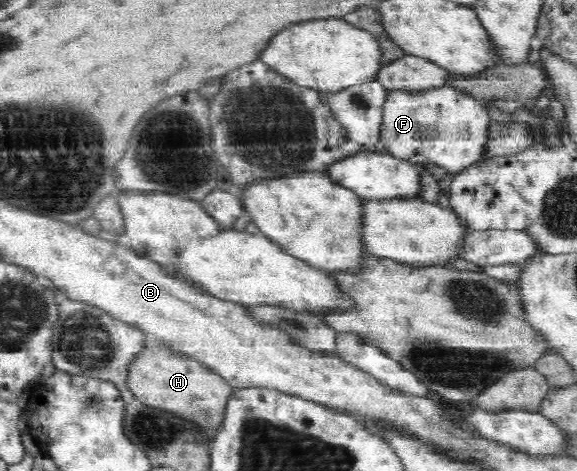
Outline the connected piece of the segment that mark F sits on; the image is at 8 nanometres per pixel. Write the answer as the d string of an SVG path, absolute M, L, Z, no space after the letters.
M449 85L424 91L390 91L384 105L380 141L397 158L420 166L432 162L447 169L451 176L487 157L493 125L485 100Z

